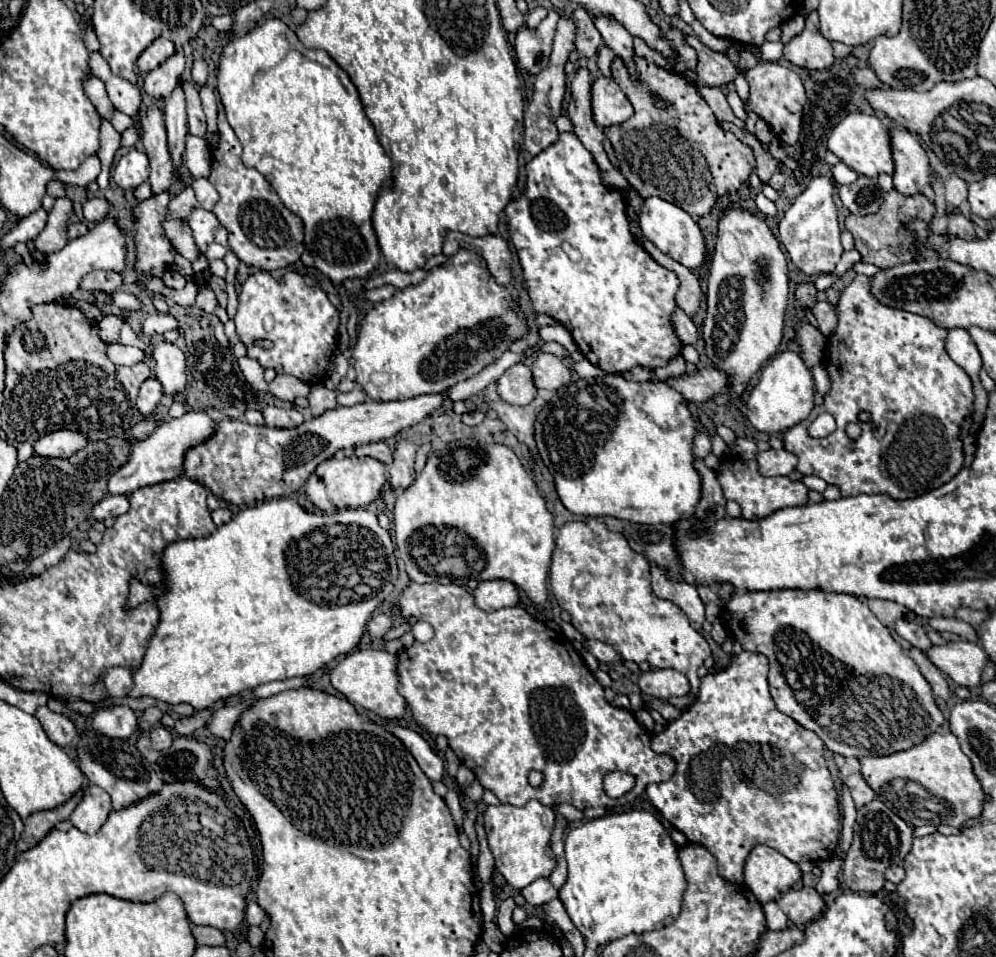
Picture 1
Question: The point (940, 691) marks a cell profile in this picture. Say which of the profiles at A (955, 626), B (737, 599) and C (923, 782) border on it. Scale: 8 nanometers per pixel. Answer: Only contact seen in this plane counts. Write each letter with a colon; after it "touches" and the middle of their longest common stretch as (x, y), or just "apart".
A: apart
B: touches (922, 675)
C: apart

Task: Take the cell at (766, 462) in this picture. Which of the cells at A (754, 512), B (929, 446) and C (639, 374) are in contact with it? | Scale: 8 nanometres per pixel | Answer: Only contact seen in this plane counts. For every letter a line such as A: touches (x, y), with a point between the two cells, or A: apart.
A: touches (766, 476)
B: touches (793, 454)
C: apart

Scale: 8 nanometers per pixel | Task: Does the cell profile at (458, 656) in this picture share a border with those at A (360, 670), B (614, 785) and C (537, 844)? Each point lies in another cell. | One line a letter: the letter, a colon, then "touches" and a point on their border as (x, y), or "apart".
A: touches (397, 685)
B: touches (621, 772)
C: touches (527, 802)

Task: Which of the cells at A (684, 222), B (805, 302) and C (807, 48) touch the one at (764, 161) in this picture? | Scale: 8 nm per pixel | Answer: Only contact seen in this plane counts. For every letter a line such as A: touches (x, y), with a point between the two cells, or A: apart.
A: apart
B: apart
C: apart

